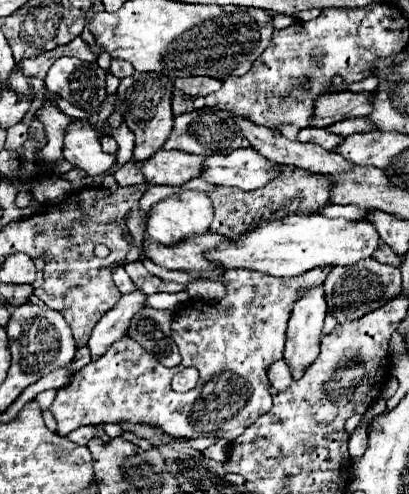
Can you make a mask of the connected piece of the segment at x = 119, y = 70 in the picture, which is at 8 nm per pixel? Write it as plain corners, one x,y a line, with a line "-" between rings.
112,59
110,73
112,73
114,77
118,77
118,79
124,79
124,77
132,75
134,69
132,69
132,65
128,65
128,61
116,61
116,59

